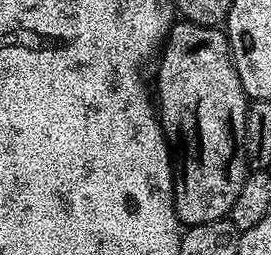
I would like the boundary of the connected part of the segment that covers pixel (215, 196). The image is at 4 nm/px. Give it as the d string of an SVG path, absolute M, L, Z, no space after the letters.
M176 22L168 32L159 56L160 69L156 72L156 92L160 95L158 119L174 153L176 217L184 226L223 220L231 213L250 171L244 145L250 101L242 90L238 70L232 61L228 33L219 27Z

